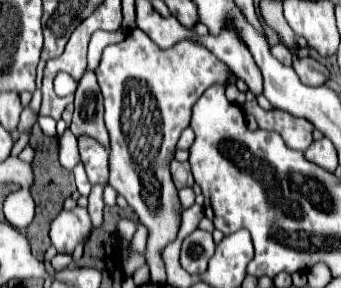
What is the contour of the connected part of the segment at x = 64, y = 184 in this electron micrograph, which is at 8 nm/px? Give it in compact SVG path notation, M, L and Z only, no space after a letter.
M37 124L33 126L31 132L33 132L31 134L31 146L35 150L35 160L33 160L35 184L31 186L35 201L35 216L33 222L29 224L29 228L25 230L25 236L29 240L29 246L31 246L31 252L35 254L35 258L43 258L43 252L51 246L49 226L51 226L55 214L59 214L63 210L65 196L71 196L75 192L75 178L73 178L73 172L65 170L59 164L59 144L57 144L57 138L45 136Z

